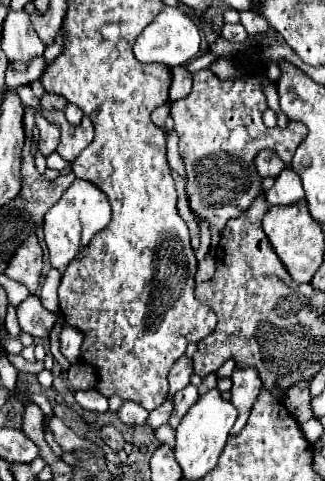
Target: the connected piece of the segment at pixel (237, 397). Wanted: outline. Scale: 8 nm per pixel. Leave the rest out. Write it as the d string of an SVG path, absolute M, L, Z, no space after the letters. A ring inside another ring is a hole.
M235 369L231 375L231 381L233 381L231 403L239 411L237 421L231 429L231 435L235 435L235 433L241 433L243 425L247 423L251 407L259 395L259 391L263 389L263 385L261 385L261 379L259 379L255 369Z

